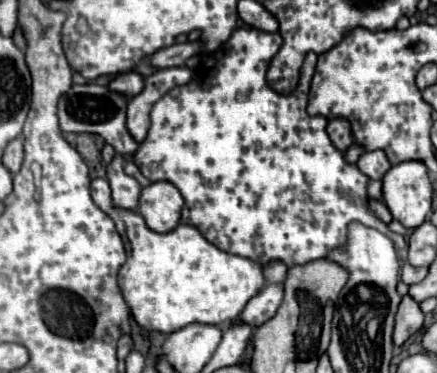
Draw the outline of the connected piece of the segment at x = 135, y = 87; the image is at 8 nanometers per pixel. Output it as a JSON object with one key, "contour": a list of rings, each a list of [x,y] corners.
{"contour":[[[122,73],[122,75],[116,75],[112,77],[112,81],[108,83],[108,89],[118,93],[118,95],[124,95],[126,99],[132,99],[134,95],[138,95],[144,87],[144,79],[138,75],[138,73]]]}

